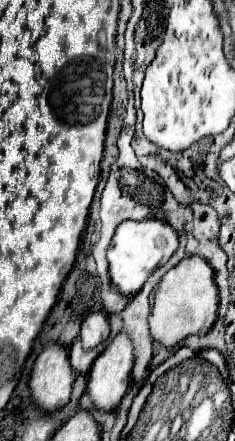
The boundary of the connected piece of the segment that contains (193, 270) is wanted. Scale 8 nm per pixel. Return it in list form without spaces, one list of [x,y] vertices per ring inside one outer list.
[[[192,255],[172,267],[154,291],[150,333],[164,347],[174,347],[188,335],[206,335],[218,317],[218,287],[208,261]]]

